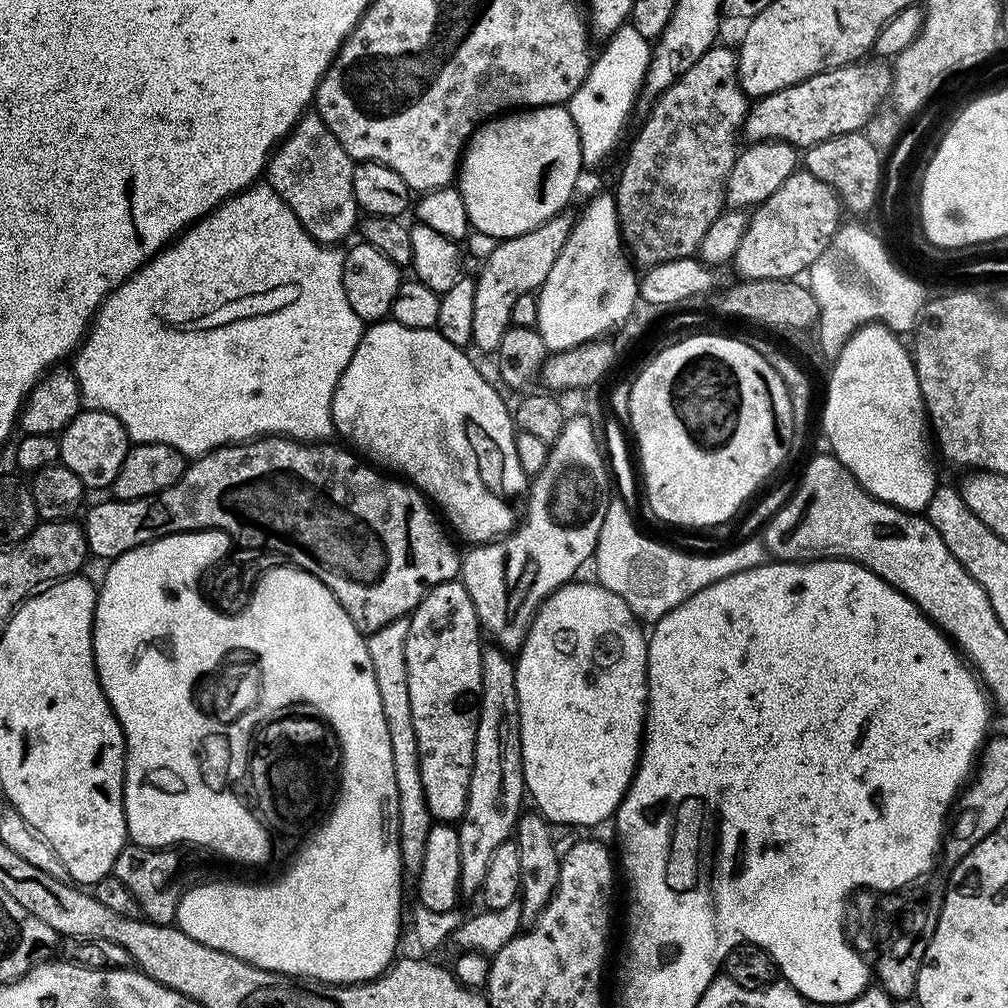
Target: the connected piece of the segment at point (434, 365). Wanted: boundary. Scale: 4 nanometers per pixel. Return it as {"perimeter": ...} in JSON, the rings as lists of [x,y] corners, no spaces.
{"perimeter":[[[391,318],[375,321],[365,329],[363,338],[359,340],[346,370],[343,371],[342,378],[339,379],[338,386],[335,387],[331,402],[331,416],[335,431],[348,439],[349,442],[347,441],[347,443],[353,449],[359,450],[369,461],[375,462],[377,465],[383,466],[385,469],[391,470],[403,479],[415,484],[435,505],[439,515],[447,521],[451,531],[461,541],[463,541],[462,539],[472,540],[468,542],[478,545],[486,544],[490,540],[498,540],[515,529],[522,516],[521,501],[525,499],[530,477],[525,474],[521,464],[518,463],[516,432],[514,427],[512,428],[512,416],[508,413],[503,398],[496,393],[495,386],[488,381],[491,379],[475,368],[474,361],[470,356],[467,356],[468,354],[467,351],[454,346],[452,342],[447,342],[446,338],[443,338],[436,329],[406,327]]]}

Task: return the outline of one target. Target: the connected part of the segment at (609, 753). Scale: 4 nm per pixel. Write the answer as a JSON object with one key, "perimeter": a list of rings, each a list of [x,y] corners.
{"perimeter":[[[569,582],[552,592],[540,603],[540,608],[528,628],[524,644],[515,657],[516,685],[518,686],[518,710],[520,711],[520,745],[524,763],[524,786],[527,795],[545,820],[556,824],[581,824],[588,828],[591,824],[611,821],[616,808],[622,802],[626,790],[636,773],[640,762],[640,749],[644,738],[644,715],[648,712],[648,642],[642,624],[637,620],[630,606],[618,594],[601,587],[596,582],[576,584]]]}

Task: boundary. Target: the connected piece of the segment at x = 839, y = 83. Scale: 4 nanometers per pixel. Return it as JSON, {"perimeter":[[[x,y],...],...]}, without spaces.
{"perimeter":[[[883,59],[843,64],[841,68],[828,68],[794,86],[759,97],[749,107],[742,132],[752,142],[784,140],[797,150],[807,150],[818,142],[865,129],[872,116],[882,108],[883,100],[887,101],[891,94],[892,69]]]}

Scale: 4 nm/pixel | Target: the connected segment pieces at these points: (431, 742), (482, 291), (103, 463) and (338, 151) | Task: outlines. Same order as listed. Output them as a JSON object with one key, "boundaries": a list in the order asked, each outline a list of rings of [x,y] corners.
{"boundaries":[[[[455,579],[431,588],[407,621],[406,674],[410,678],[410,710],[414,710],[426,806],[433,821],[458,822],[466,810],[480,717],[480,620],[466,586]]],[[[565,210],[526,234],[499,241],[495,245],[496,249],[485,258],[480,276],[475,277],[476,289],[472,295],[472,344],[477,353],[495,353],[502,342],[502,334],[506,334],[512,324],[515,300],[527,292],[536,292],[546,282],[546,274],[550,274],[554,262],[558,262],[558,254],[562,254],[562,246],[566,246],[572,233],[574,216],[570,213],[571,211]]],[[[93,408],[80,410],[59,433],[58,439],[60,442],[59,463],[74,470],[74,474],[78,474],[85,489],[111,489],[114,478],[118,478],[118,470],[122,470],[122,462],[130,447],[128,431],[124,429],[122,422],[118,422],[118,418],[114,418],[114,414],[106,414]]],[[[319,114],[301,116],[291,132],[276,145],[272,155],[268,157],[266,180],[282,198],[282,202],[286,202],[290,210],[294,210],[306,234],[310,234],[310,238],[314,238],[320,244],[339,245],[341,243],[339,240],[344,240],[351,232],[357,231],[358,209],[354,198],[354,161],[350,154],[346,154],[346,150],[342,150],[342,142],[334,138],[330,126],[326,126],[326,122]]]]}

